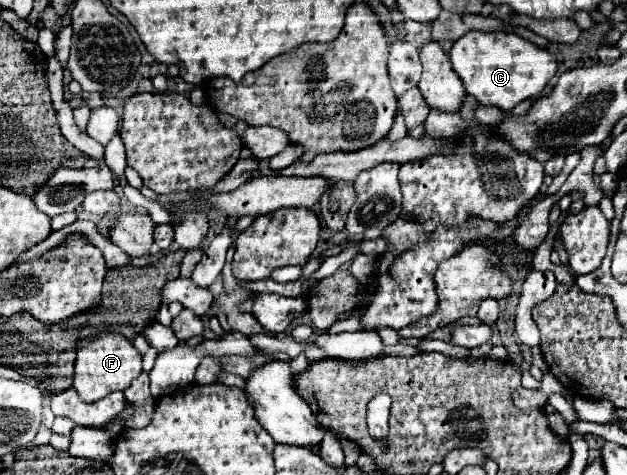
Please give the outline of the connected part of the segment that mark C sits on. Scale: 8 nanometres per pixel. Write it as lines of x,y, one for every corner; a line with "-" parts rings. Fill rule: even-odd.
470,30
452,44
448,56
466,92
474,96
482,106
498,106
504,112
510,112
518,102
526,98
540,96
558,68
554,56
548,50
538,48
510,32

